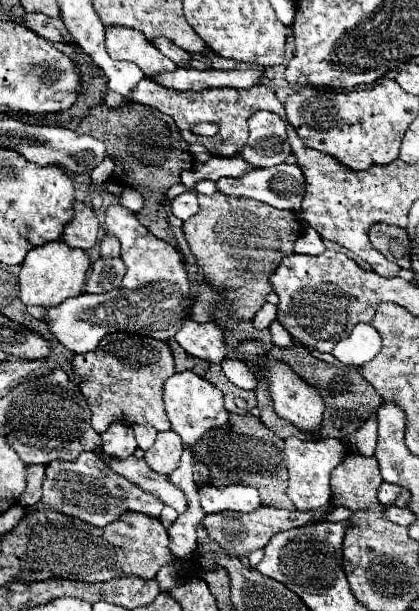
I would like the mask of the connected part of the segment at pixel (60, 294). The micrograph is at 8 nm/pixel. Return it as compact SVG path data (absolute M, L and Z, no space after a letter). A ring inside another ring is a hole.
M62 241L34 247L26 255L20 277L18 277L22 303L24 305L40 305L40 307L48 309L48 307L58 307L68 297L80 295L82 287L86 283L88 267L90 267L90 259L88 259L86 251L66 247Z

